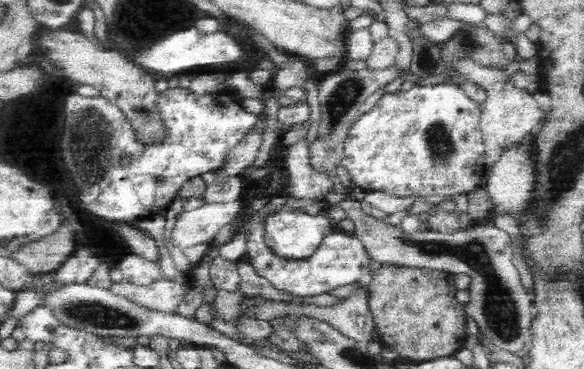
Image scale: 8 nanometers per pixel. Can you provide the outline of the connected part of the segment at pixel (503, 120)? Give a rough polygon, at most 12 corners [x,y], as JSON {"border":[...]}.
{"border":[[454,69],[487,95],[480,130],[485,190],[493,166],[542,120],[537,95],[503,69]]}

